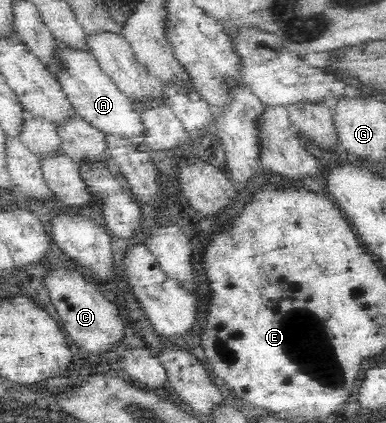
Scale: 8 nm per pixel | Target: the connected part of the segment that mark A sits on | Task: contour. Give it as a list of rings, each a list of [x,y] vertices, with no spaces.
[[[61,43],[60,58],[66,64],[66,71],[60,80],[67,99],[73,103],[77,115],[93,128],[103,132],[107,138],[123,141],[136,149],[137,146],[145,144],[147,140],[147,127],[143,123],[143,115],[137,111],[132,101],[120,92],[113,79],[105,74],[97,59],[89,52],[71,51],[65,49]]]

